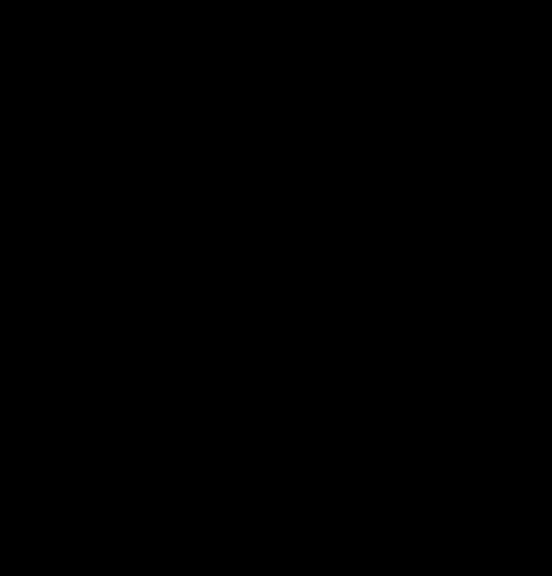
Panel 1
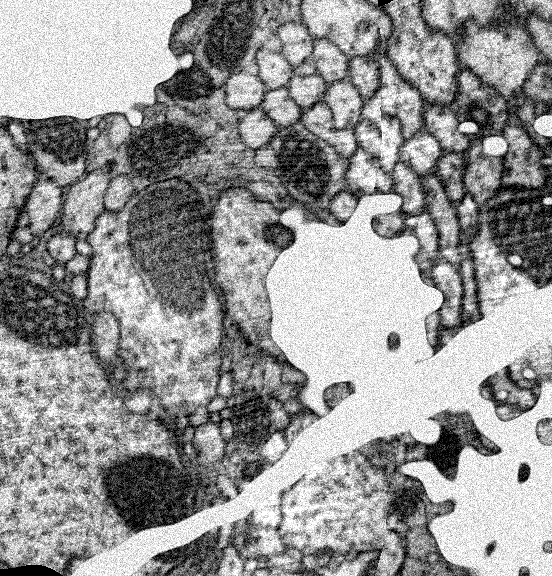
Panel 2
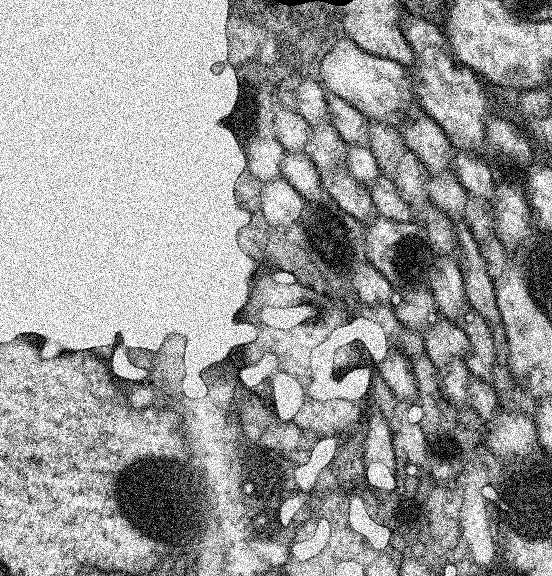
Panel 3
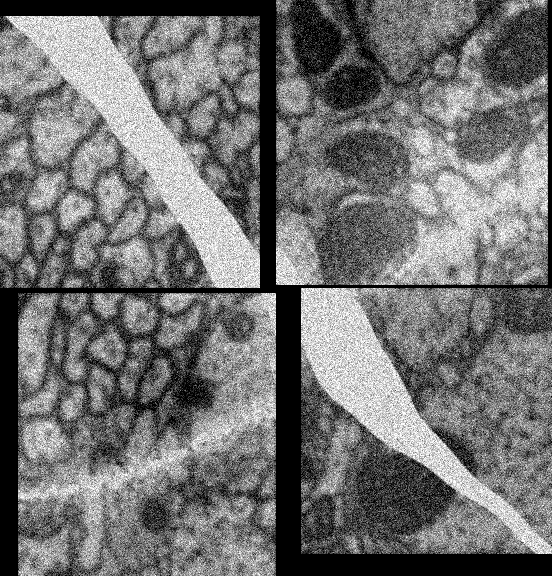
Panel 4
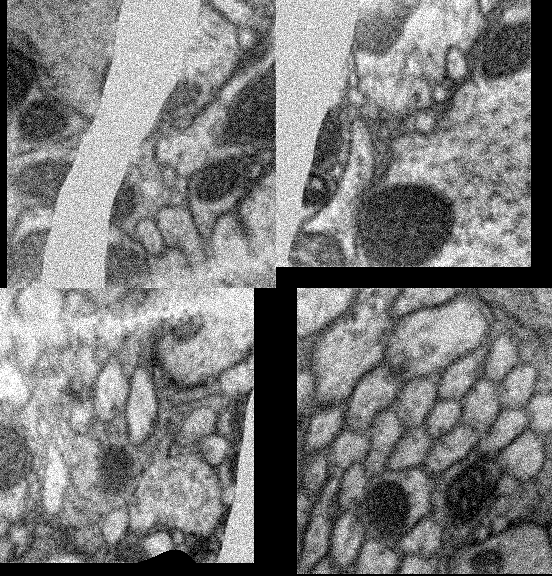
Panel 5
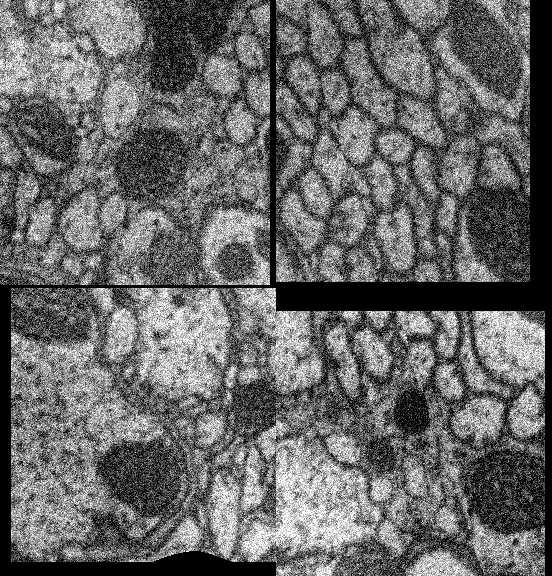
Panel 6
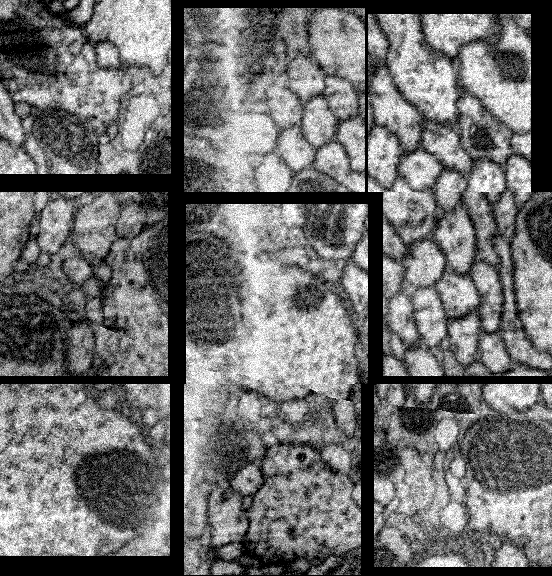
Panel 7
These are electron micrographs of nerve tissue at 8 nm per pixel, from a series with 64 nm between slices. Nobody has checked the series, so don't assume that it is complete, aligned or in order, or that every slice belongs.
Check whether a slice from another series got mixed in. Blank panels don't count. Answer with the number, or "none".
none

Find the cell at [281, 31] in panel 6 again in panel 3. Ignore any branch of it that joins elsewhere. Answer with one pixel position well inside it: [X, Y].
[352, 127]

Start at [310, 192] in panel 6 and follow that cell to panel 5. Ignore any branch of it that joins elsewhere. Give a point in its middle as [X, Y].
[425, 540]

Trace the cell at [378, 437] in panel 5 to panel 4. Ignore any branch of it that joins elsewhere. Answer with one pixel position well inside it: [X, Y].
[113, 192]

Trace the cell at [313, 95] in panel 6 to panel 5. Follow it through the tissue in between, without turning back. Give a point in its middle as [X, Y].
[446, 417]

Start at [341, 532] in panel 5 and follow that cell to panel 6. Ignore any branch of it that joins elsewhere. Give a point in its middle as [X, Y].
[393, 231]

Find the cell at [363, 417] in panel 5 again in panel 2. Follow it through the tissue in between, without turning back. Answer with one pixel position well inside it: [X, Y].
[392, 96]

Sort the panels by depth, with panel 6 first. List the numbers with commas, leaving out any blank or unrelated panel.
6, 7, 2, 4, 3, 5

